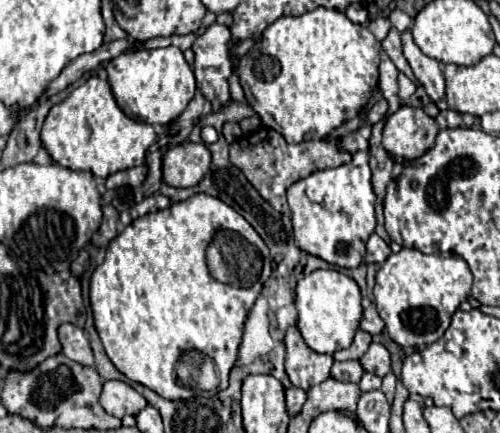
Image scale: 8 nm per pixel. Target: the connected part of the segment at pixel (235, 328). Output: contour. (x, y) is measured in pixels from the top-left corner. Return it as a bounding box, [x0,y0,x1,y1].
[89,192,271,400]

